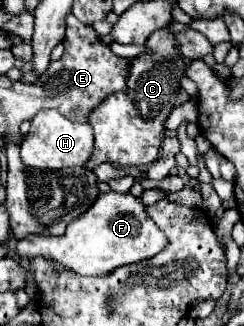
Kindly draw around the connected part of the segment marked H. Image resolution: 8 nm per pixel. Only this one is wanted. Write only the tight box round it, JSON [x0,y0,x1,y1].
[21,109,93,171]

